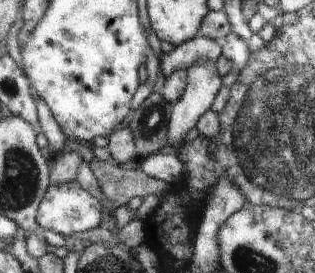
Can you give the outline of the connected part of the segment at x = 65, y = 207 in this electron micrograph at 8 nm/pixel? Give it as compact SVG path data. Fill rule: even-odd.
M76 180L49 185L37 208L36 220L38 226L44 230L54 230L64 237L95 229L99 224L106 222L102 203L87 190L84 190Z

